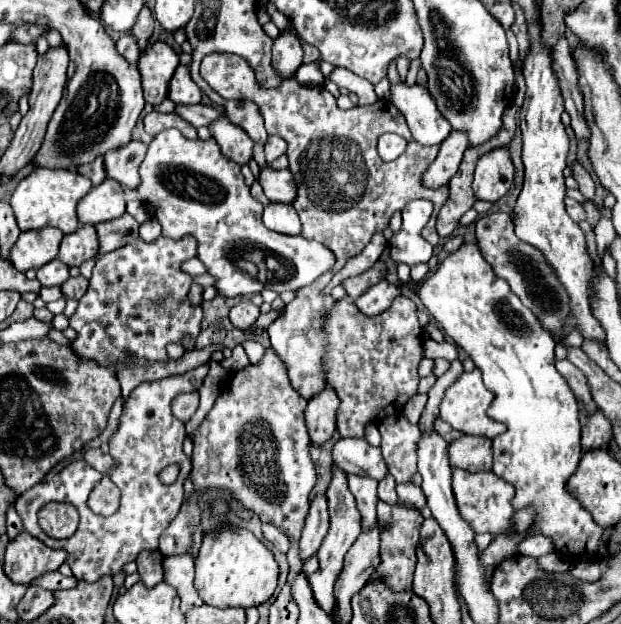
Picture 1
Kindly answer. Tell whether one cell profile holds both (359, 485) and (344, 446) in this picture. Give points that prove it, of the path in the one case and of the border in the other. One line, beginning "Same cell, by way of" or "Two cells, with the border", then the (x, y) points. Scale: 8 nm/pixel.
Two cells, with the border (346, 474), (356, 474), (359, 476), (367, 475), (371, 478), (374, 478), (376, 481), (379, 481)

